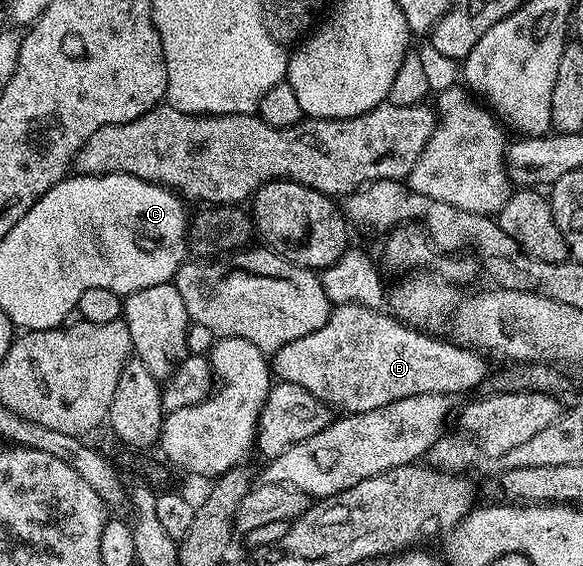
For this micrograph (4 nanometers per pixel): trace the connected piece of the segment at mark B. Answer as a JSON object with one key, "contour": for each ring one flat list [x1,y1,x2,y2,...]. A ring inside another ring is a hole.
{"contour":[[337,304,332,307,331,317,325,322,325,326,321,326,321,330,313,330,313,334,305,334,305,338,297,338,297,342,289,342,285,346,281,346,281,350,274,352,273,372,282,383,296,384,305,390,309,390,309,394,316,396,322,404,326,404,335,410,340,408,338,411,343,414,377,410,381,406,389,406,389,402,400,400,401,398,409,398,417,394,445,394,446,396,455,398,458,397,458,392,473,391,487,376,487,364,479,357,482,355,478,351,468,350,466,347,460,346,450,339,447,339,447,341,438,340,439,338,435,334,420,332,418,328,409,328,406,324,396,320,394,315,388,314,386,311,378,308,362,308,356,304]]}

